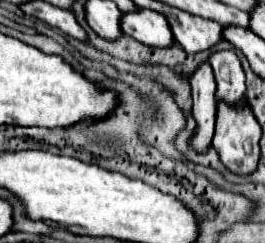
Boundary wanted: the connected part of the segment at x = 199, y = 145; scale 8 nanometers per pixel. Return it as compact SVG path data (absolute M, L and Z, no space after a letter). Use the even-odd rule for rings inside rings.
M204 63L190 79L192 85L192 117L196 119L196 131L190 137L188 145L196 153L206 153L210 149L210 141L214 137L214 121L216 121L216 83L212 75L212 67Z

